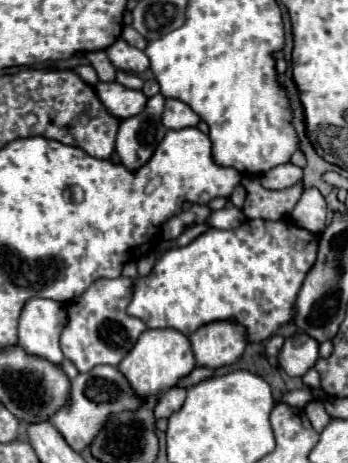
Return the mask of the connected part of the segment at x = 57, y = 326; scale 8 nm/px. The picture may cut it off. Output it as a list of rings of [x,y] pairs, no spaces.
[[[30,298],[18,320],[18,344],[34,356],[44,356],[60,364],[64,360],[58,340],[68,322],[68,312],[62,302],[48,298]]]

